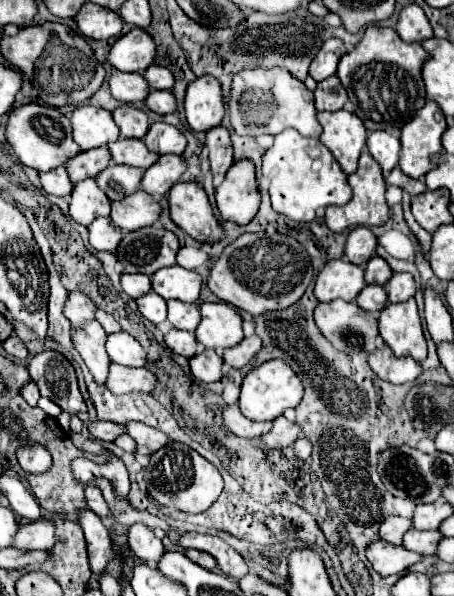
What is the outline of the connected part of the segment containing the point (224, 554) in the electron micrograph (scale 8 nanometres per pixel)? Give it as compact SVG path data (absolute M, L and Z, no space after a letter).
M188 532L188 534L182 534L180 540L178 540L178 546L180 548L198 548L198 550L204 550L208 552L210 556L216 558L218 562L218 570L222 570L226 576L234 578L234 580L240 580L248 574L248 566L246 562L242 560L242 556L232 550L224 540L220 540L218 536L210 536L210 534L196 534L196 532Z

